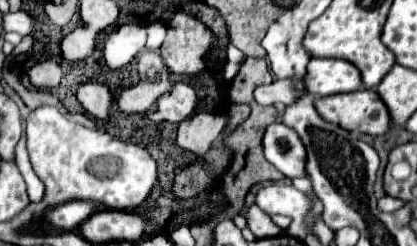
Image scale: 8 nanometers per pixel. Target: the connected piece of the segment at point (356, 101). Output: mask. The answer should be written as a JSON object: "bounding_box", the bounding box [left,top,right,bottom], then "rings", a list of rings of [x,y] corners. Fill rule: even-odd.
{"bounding_box":[315,89,389,135],"rings":[[[357,89],[315,99],[317,113],[347,131],[361,131],[367,135],[383,135],[389,131],[389,111],[379,95],[371,89]]]}

